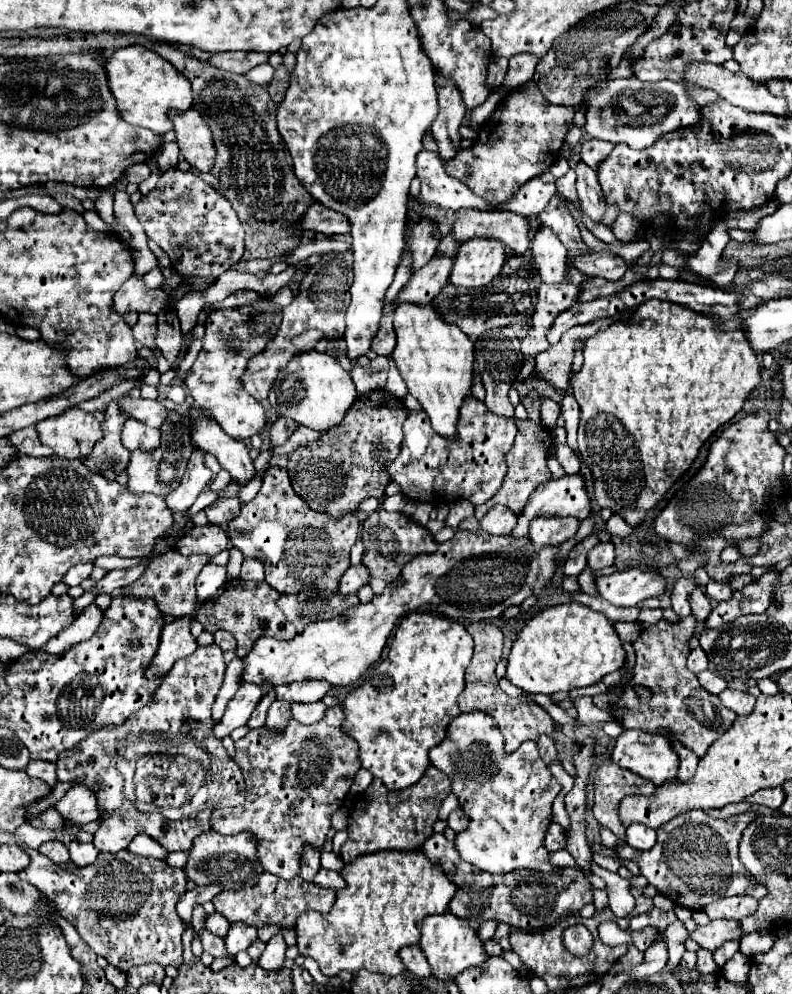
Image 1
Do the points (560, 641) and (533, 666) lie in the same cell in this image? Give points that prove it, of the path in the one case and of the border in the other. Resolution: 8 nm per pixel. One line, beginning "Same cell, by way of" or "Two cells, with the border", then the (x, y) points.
Same cell, by way of (544, 651)

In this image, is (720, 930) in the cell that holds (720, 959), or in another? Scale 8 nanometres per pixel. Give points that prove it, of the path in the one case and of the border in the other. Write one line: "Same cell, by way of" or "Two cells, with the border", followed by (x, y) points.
Two cells, with the border (712, 952), (715, 949), (718, 949), (721, 945), (723, 945), (725, 941), (737, 940), (738, 942), (740, 942)

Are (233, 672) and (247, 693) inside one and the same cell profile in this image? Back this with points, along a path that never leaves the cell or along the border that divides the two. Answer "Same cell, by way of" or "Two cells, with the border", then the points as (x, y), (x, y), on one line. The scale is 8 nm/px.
Two cells, with the border (214, 724), (219, 723), (229, 701), (233, 698), (242, 682)

